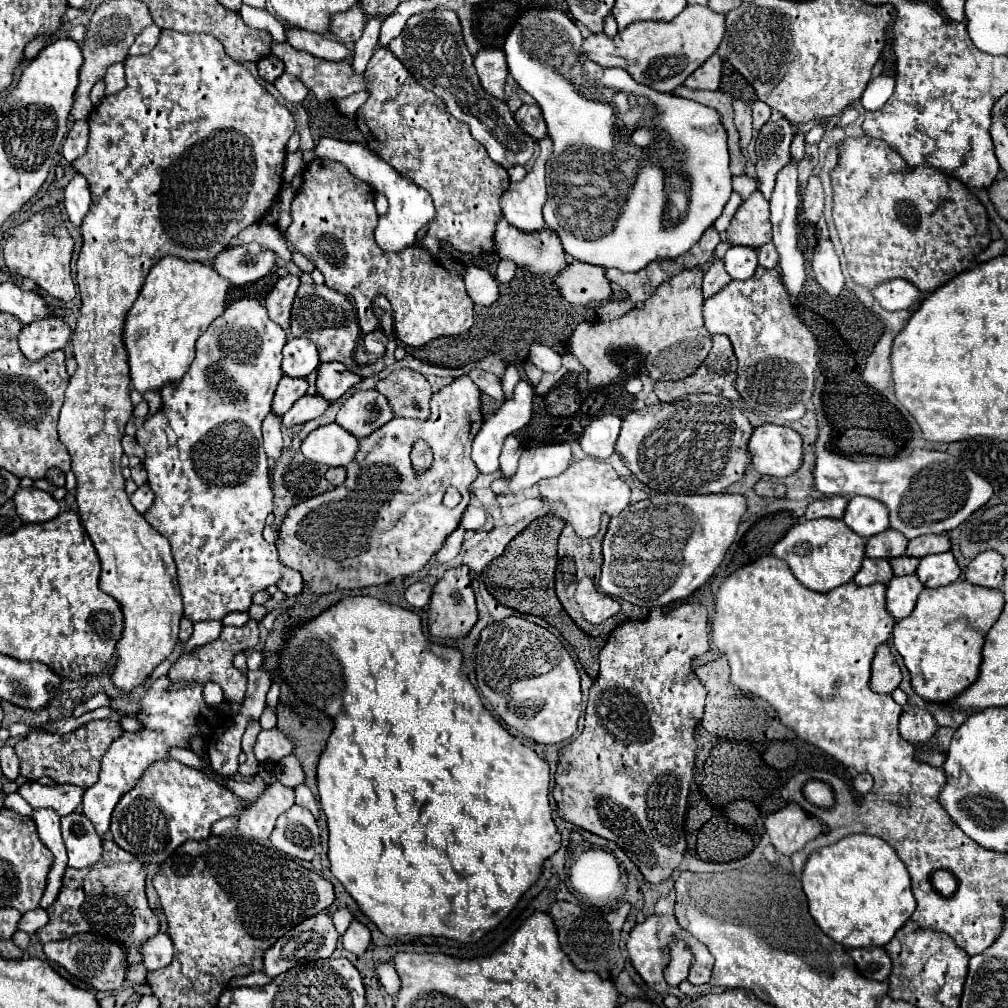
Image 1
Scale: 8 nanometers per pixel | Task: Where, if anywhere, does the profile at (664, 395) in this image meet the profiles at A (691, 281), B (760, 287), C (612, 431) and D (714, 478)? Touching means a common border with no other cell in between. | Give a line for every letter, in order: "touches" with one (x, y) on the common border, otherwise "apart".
A: touches (694, 370)
B: touches (735, 358)
C: apart
D: touches (696, 393)

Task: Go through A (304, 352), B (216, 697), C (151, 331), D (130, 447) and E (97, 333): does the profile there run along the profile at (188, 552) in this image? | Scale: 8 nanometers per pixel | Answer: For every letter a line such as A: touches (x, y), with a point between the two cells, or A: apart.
A: touches (282, 356)
B: apart
C: touches (194, 352)
D: touches (141, 448)
E: touches (173, 558)

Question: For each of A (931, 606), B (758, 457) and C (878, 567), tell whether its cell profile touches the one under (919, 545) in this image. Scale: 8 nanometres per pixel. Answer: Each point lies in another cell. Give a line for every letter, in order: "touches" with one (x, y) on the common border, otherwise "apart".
A: apart
B: apart
C: apart

